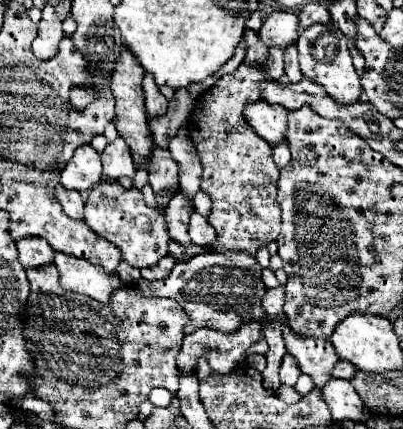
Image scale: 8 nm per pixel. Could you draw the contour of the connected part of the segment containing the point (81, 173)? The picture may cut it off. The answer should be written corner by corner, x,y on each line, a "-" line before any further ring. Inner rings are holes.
81,145
73,159
61,171
61,185
65,189
89,191
103,179
99,153
91,145

